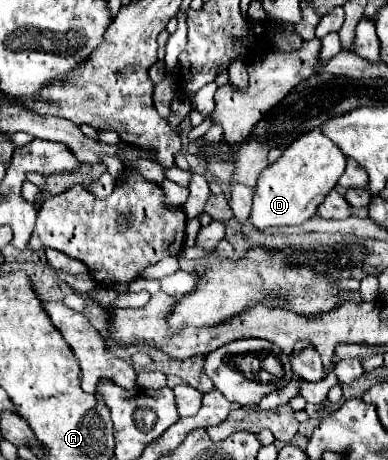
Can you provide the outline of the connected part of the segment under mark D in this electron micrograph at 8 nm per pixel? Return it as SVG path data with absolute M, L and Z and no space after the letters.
M321 128L299 136L291 146L287 146L275 164L269 164L261 172L249 222L257 230L303 224L317 212L321 200L335 188L339 176L345 172L345 160L343 152L339 152L339 148L321 134Z

